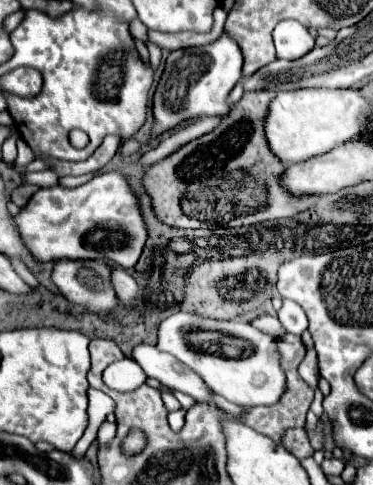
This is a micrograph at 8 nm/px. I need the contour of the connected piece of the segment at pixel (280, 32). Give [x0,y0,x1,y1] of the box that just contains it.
[274,21,314,59]

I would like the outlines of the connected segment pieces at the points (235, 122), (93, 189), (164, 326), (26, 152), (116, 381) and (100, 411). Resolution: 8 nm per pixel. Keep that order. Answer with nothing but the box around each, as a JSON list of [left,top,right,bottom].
[[142,91,318,229],[14,171,146,269],[156,311,286,407],[16,139,36,165],[104,357,146,391],[71,389,115,457]]

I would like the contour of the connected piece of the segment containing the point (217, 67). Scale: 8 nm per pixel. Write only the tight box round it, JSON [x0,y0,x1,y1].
[150,33,242,139]

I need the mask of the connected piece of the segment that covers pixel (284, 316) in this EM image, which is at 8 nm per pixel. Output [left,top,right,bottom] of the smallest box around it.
[278,299,308,335]

